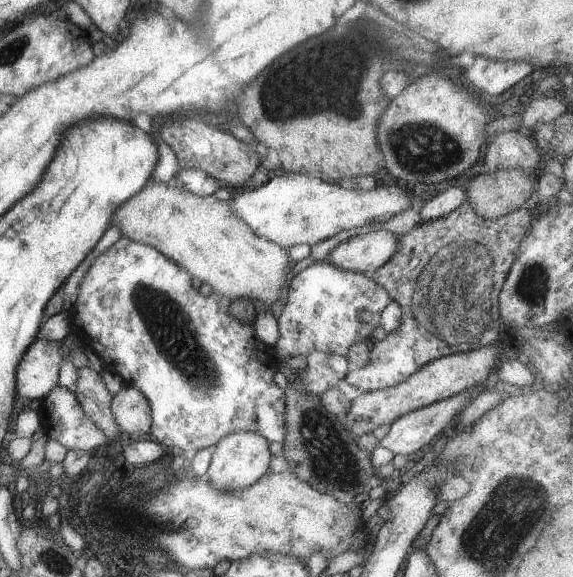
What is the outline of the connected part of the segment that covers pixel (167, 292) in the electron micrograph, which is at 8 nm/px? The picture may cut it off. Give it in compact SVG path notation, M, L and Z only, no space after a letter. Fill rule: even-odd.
M121 236L120 240L107 248L96 260L93 261L87 273L79 285L77 303L84 306L86 310L86 320L76 320L74 330L90 332L94 338L76 338L78 343L86 349L92 349L102 358L105 370L110 370L114 374L122 377L124 385L138 388L148 399L152 413L152 428L149 437L160 444L166 444L168 450L176 446L180 450L192 456L199 450L211 447L214 448L217 442L234 431L246 431L261 434L269 443L283 442L285 427L285 390L274 383L273 376L279 370L280 357L277 355L274 346L262 342L256 334L255 326L252 323L242 323L230 313L231 300L226 295L212 291L209 296L202 295L200 291L192 287L192 276L173 260L158 252L156 248L130 240Z

